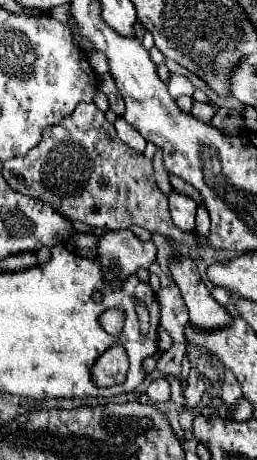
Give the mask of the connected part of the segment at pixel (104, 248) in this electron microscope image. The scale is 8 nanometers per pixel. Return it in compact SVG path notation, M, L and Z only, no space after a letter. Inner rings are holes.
M108 230L98 238L94 256L100 264L104 286L120 290L138 268L148 268L154 262L156 248L150 240L140 242L130 230Z

